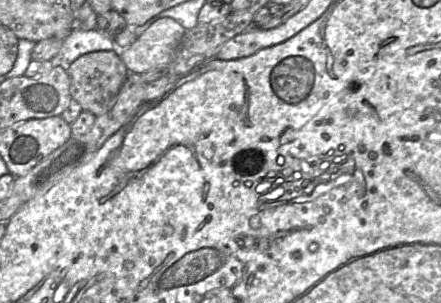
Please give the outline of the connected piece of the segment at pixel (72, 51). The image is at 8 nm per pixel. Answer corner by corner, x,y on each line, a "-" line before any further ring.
74,28
62,44
58,54
51,60
53,66
60,66
66,71
81,55
94,51
115,50
114,35
97,29
82,30

